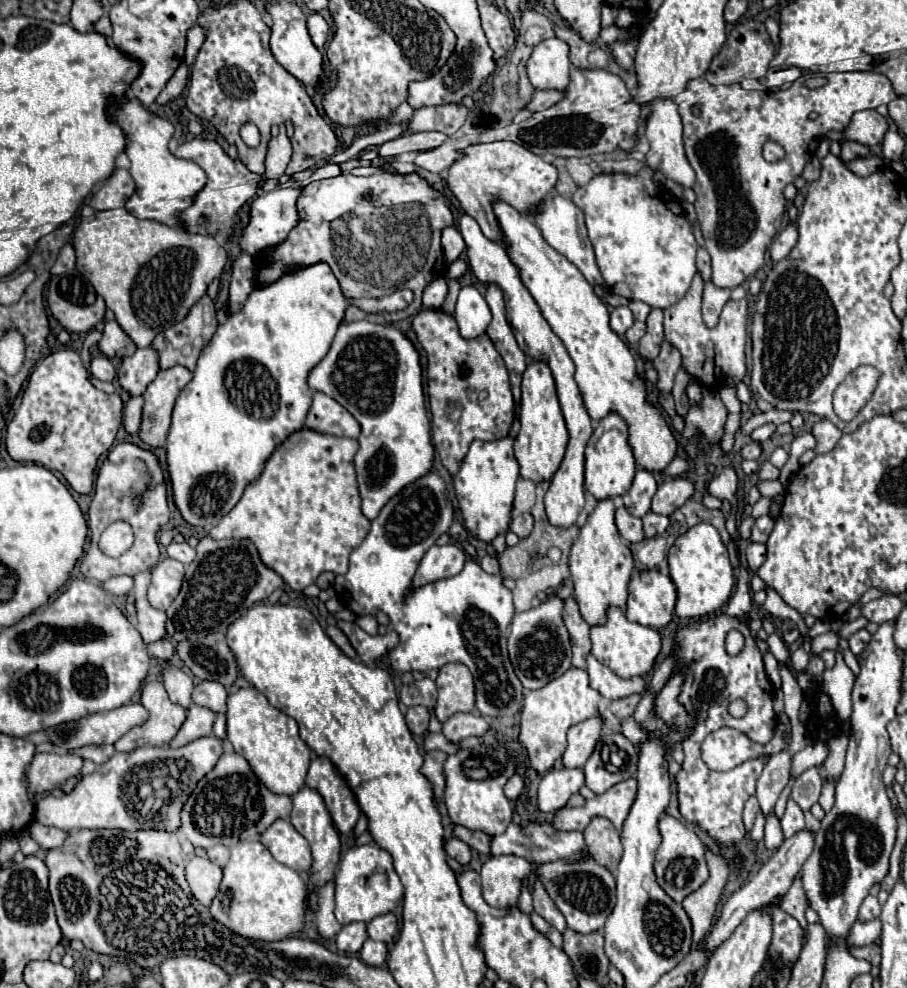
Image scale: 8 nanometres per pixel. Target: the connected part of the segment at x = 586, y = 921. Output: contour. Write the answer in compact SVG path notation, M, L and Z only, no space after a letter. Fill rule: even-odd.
M586 858L582 862L550 862L538 868L538 876L544 882L550 898L556 902L558 910L564 914L568 928L574 932L596 932L604 928L606 918L610 916L616 904L616 882L610 870L600 866L594 858Z

